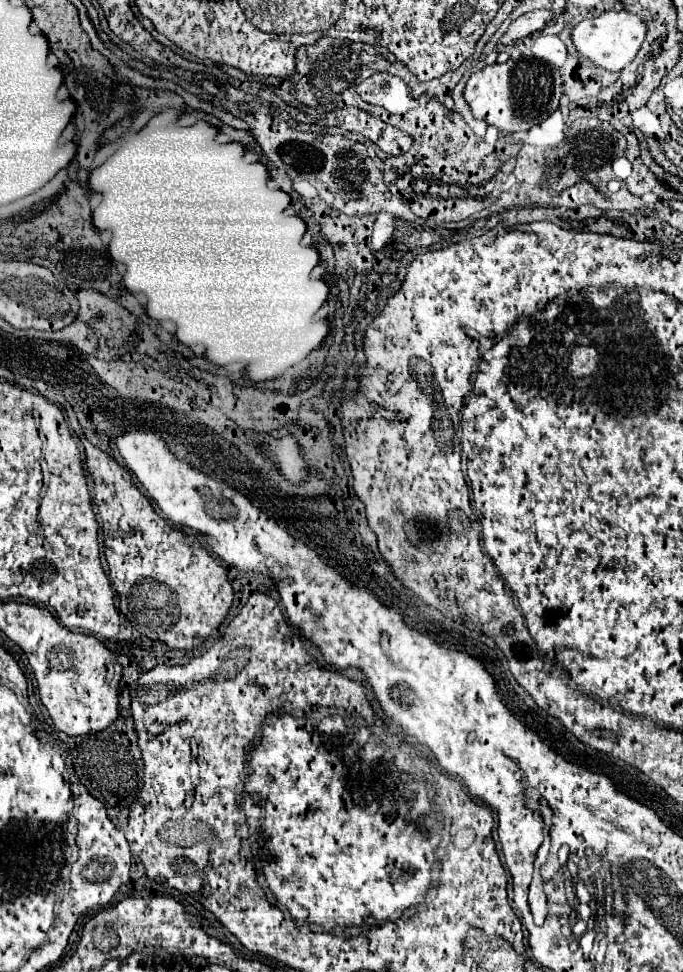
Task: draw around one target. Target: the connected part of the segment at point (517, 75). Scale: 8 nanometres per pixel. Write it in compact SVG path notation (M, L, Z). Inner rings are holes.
M509 59L503 65L489 65L477 73L473 73L465 85L463 99L471 107L471 113L475 119L481 119L489 125L495 125L499 131L505 133L517 133L517 131L529 131L533 125L539 125L545 121L557 107L561 99L561 73L557 67L537 61L537 59Z

